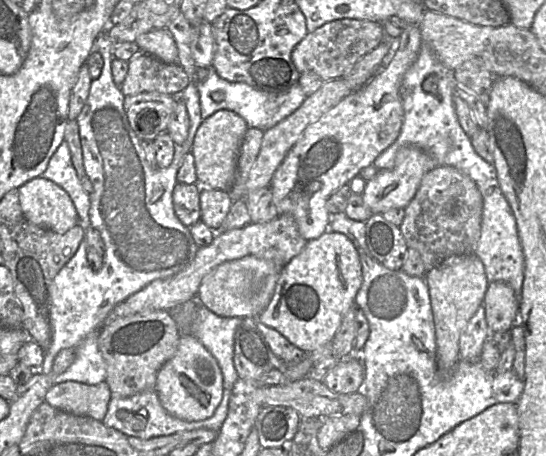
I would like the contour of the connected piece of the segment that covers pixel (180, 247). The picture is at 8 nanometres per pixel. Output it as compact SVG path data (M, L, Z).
M106 31L102 32L95 40L95 50L97 50L103 57L103 69L101 72L101 75L93 79L90 86L89 95L87 98L87 101L81 110L79 116L77 117L77 123L79 127L79 136L81 141L81 147L83 152L83 164L85 168L85 172L87 177L89 178L90 182L93 185L93 192L89 195L90 196L90 209L89 209L89 219L91 226L97 230L104 242L104 254L103 254L103 266L100 270L92 270L91 267L88 264L87 260L87 250L88 245L87 242L83 239L83 241L80 243L78 250L74 254L74 256L65 264L65 266L59 271L59 273L54 278L52 285L51 285L51 312L50 312L50 319L51 319L51 329L52 329L52 337L49 347L44 351L44 361L42 366L35 370L36 372L41 373L49 373L52 368L52 363L56 355L63 349L74 349L76 356L74 362L71 364L71 366L62 374L58 375L54 379L54 384L67 382L67 381L76 381L81 382L88 385L97 385L101 382L104 382L106 380L107 376L107 365L106 362L99 350L98 347L98 332L102 328L105 319L110 314L110 312L114 309L116 305L130 297L131 295L137 293L144 287L146 287L151 282L158 280L158 279L165 279L168 277L171 277L178 272L182 271L184 268L186 268L194 259L196 252L200 248L194 241L191 233L190 228L183 225L179 218L176 216L174 207L173 207L173 190L178 183L177 181L177 173L178 170L182 164L182 160L184 158L184 155L186 153L191 152L192 144L194 141L195 134L199 128L199 126L202 123L201 118L201 108L200 108L200 94L197 89L196 79L191 79L191 82L189 85L184 89L182 94L180 95L180 98L183 100L183 102L186 105L186 109L189 115L190 119L190 128L189 133L186 141L181 145L175 144L175 153L172 163L166 167L166 168L153 168L146 160L146 156L144 153L144 149L141 145L141 140L137 137L136 133L131 128L126 112L124 110L124 98L125 95L121 91L120 87L114 82L113 76L112 76L112 61L114 59L113 55L113 45L110 36Z

